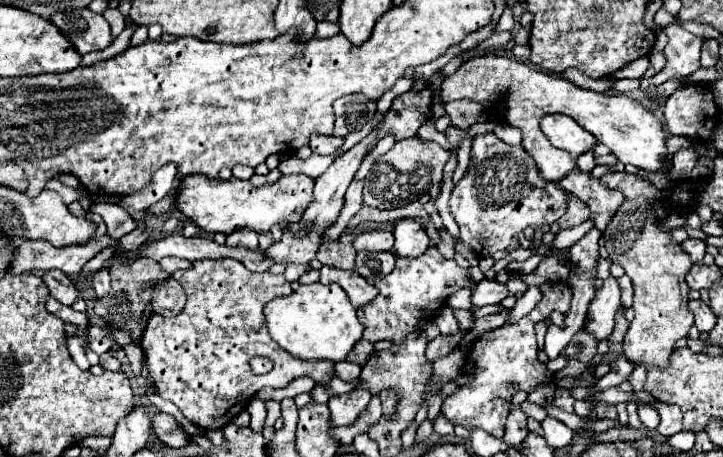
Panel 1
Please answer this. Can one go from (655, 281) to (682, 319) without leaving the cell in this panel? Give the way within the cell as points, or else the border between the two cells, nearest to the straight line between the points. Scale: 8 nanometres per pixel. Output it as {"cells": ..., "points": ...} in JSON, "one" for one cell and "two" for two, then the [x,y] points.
{"cells":"one","points":[[671,299]]}

